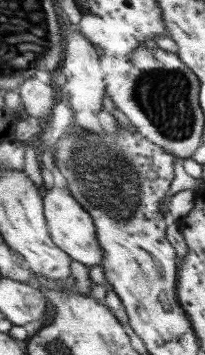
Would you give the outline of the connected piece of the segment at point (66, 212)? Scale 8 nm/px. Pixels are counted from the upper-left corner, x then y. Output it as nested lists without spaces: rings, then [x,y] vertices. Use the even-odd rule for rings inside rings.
[[[42,188],[44,200],[44,213],[51,238],[57,246],[64,250],[73,260],[77,260],[86,266],[103,266],[104,249],[100,245],[99,234],[93,217],[84,209],[84,206],[71,194],[67,195],[61,188]]]

